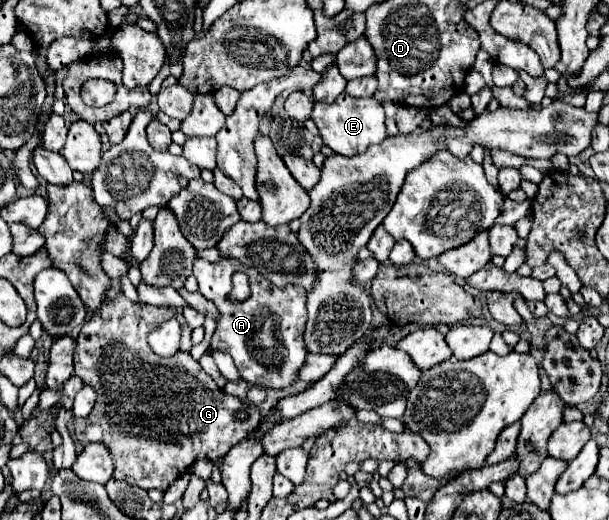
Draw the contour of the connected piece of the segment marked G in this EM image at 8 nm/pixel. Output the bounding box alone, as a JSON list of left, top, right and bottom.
[75,295,261,491]

